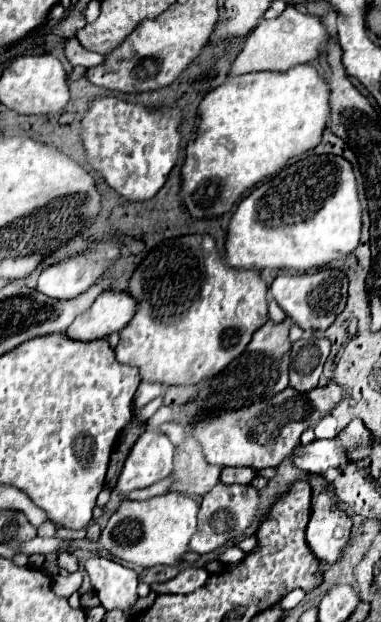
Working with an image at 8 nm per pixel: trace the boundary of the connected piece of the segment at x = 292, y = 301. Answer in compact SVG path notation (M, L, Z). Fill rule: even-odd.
M319 270L315 274L279 274L271 284L271 294L285 314L303 330L327 330L343 312L347 302L347 274L339 270Z

